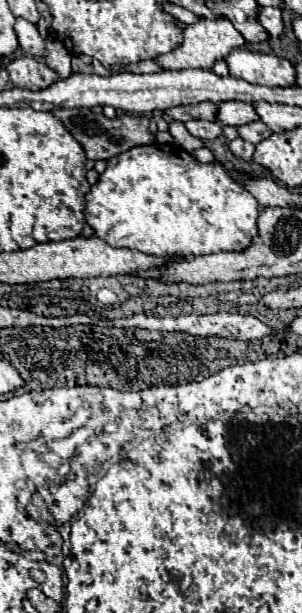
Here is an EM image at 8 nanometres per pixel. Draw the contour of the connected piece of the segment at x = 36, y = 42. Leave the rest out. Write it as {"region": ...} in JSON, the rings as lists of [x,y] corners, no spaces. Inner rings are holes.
{"region":[[[18,18],[16,20],[16,34],[18,34],[18,42],[20,42],[20,48],[36,58],[44,58],[46,54],[46,46],[44,46],[44,38],[38,34],[36,26],[30,24],[28,20],[24,18]]]}

